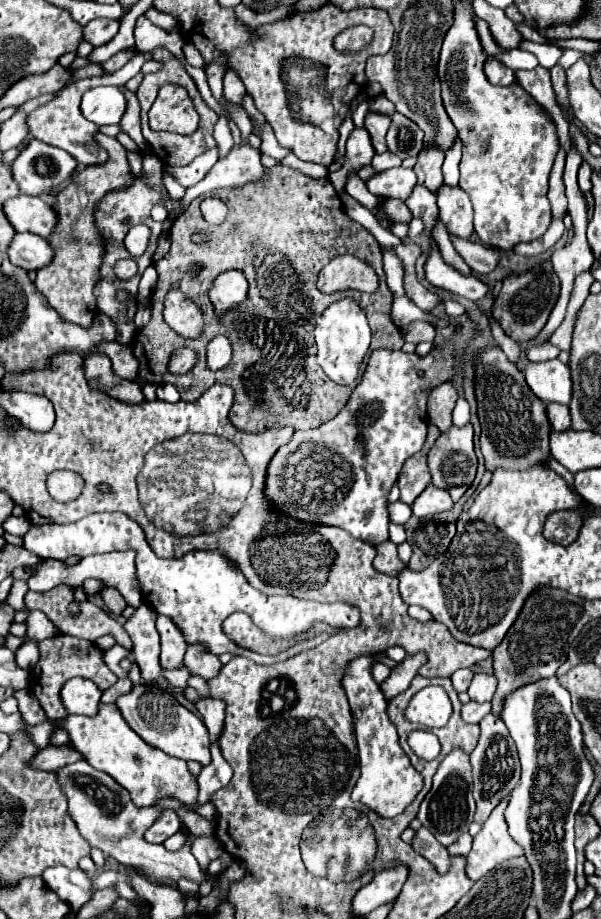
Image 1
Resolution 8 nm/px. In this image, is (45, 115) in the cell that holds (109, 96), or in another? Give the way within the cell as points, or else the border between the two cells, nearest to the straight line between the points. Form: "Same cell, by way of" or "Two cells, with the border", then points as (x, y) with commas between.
Two cells, with the border (100, 126), (83, 117), (80, 108), (83, 93), (87, 89), (98, 86), (118, 86)

